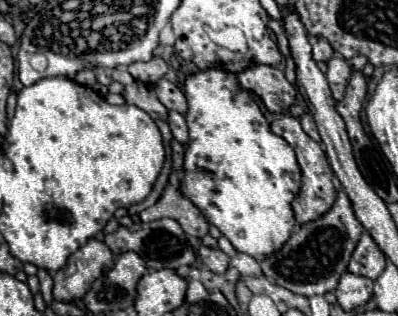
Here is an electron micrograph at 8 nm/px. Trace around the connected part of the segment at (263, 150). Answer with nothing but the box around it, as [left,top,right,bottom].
[180,66,300,262]

